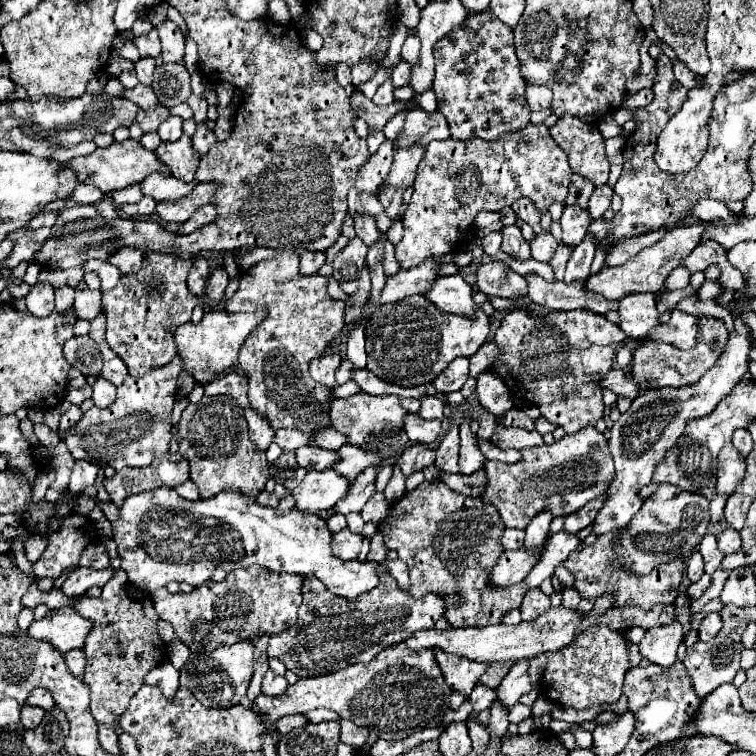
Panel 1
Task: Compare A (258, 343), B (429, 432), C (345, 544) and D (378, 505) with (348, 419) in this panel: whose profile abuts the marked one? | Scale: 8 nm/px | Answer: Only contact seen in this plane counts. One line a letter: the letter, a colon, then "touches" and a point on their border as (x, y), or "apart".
A: touches (329, 413)
B: touches (404, 429)
C: apart
D: apart

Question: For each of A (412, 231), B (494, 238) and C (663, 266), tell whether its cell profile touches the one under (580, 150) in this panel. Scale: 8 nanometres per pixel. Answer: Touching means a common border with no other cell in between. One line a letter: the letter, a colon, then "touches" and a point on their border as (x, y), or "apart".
A: touches (561, 149)
B: apart
C: apart

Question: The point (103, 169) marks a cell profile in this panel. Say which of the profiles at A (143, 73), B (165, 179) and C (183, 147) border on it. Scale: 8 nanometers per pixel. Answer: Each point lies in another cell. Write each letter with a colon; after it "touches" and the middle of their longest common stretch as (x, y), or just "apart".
A: apart
B: touches (148, 175)
C: touches (159, 158)

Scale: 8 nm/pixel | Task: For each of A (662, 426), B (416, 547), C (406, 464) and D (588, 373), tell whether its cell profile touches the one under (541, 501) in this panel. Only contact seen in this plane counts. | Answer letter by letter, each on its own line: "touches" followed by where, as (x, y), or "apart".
A: touches (613, 464)
B: touches (497, 510)
C: apart
D: touches (581, 428)

